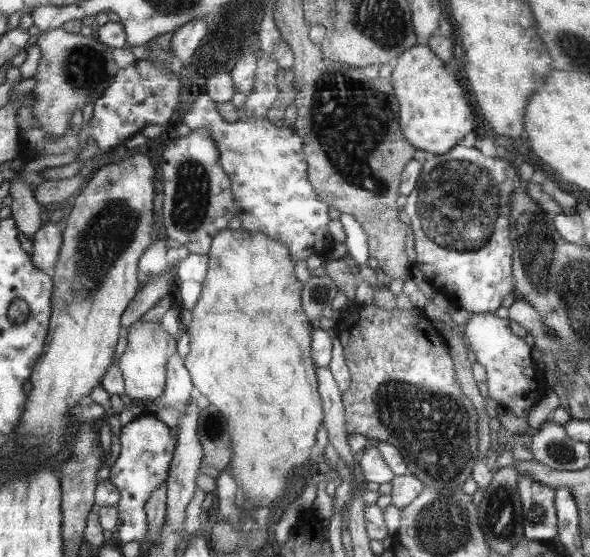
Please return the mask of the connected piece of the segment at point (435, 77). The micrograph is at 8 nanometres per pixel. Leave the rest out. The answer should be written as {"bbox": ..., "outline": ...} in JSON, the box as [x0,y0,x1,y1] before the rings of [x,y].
{"bbox":[392,45,474,155],"outline":[[[422,45],[406,49],[392,71],[392,85],[394,93],[398,93],[398,104],[402,105],[402,133],[406,133],[406,141],[410,141],[414,148],[442,155],[458,143],[458,135],[462,139],[472,131],[474,119],[462,87],[444,71],[436,57]]]}

